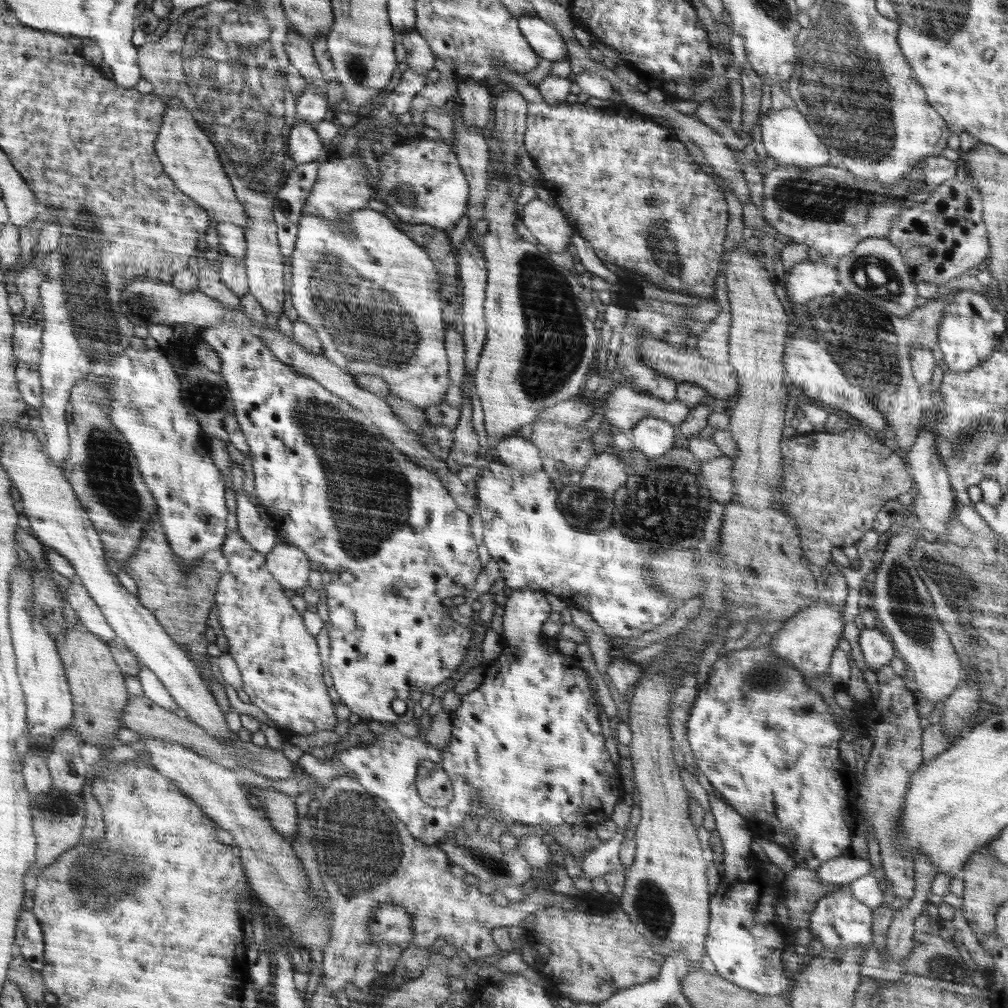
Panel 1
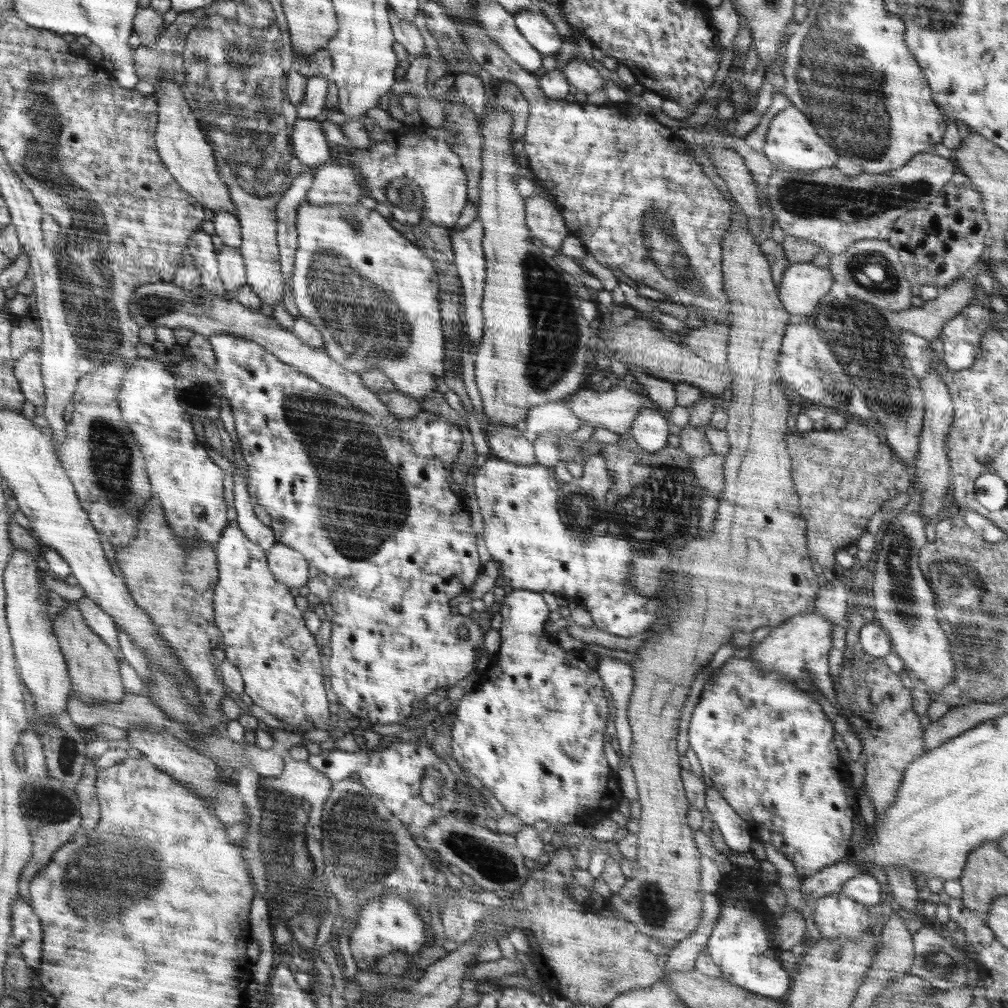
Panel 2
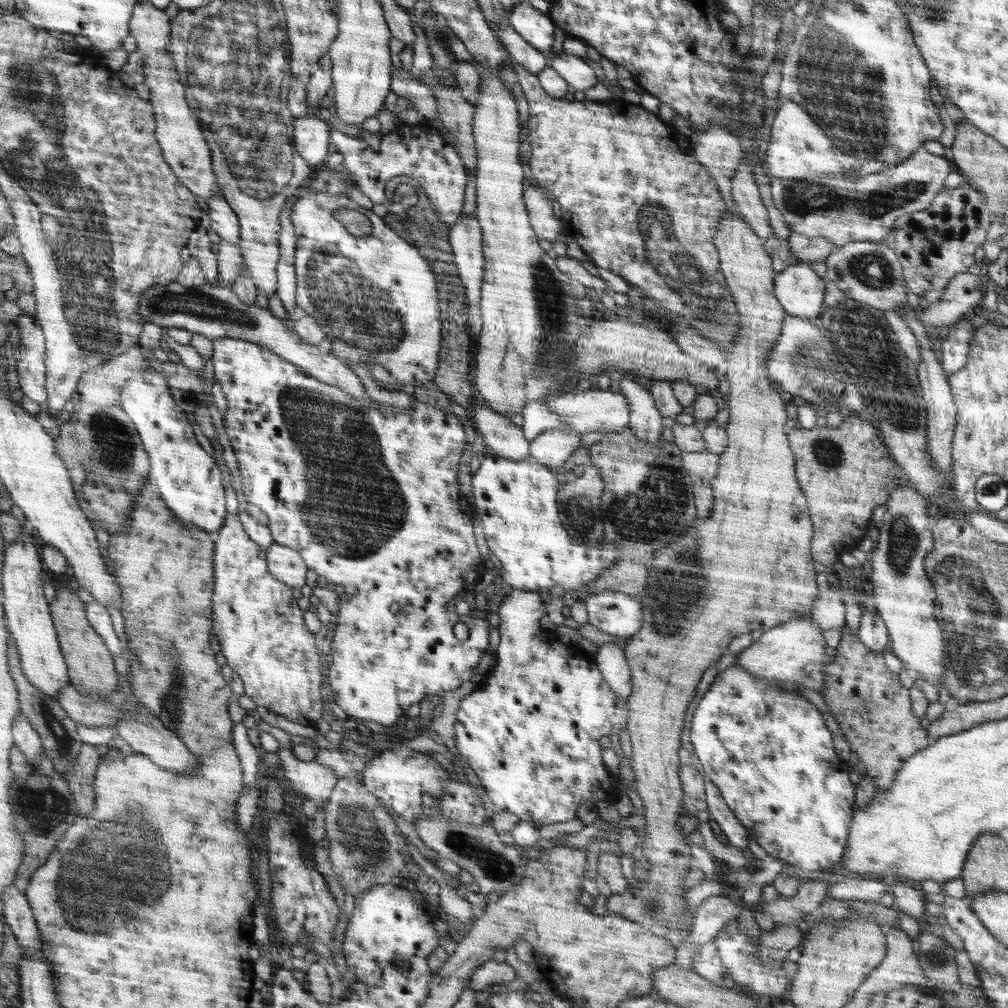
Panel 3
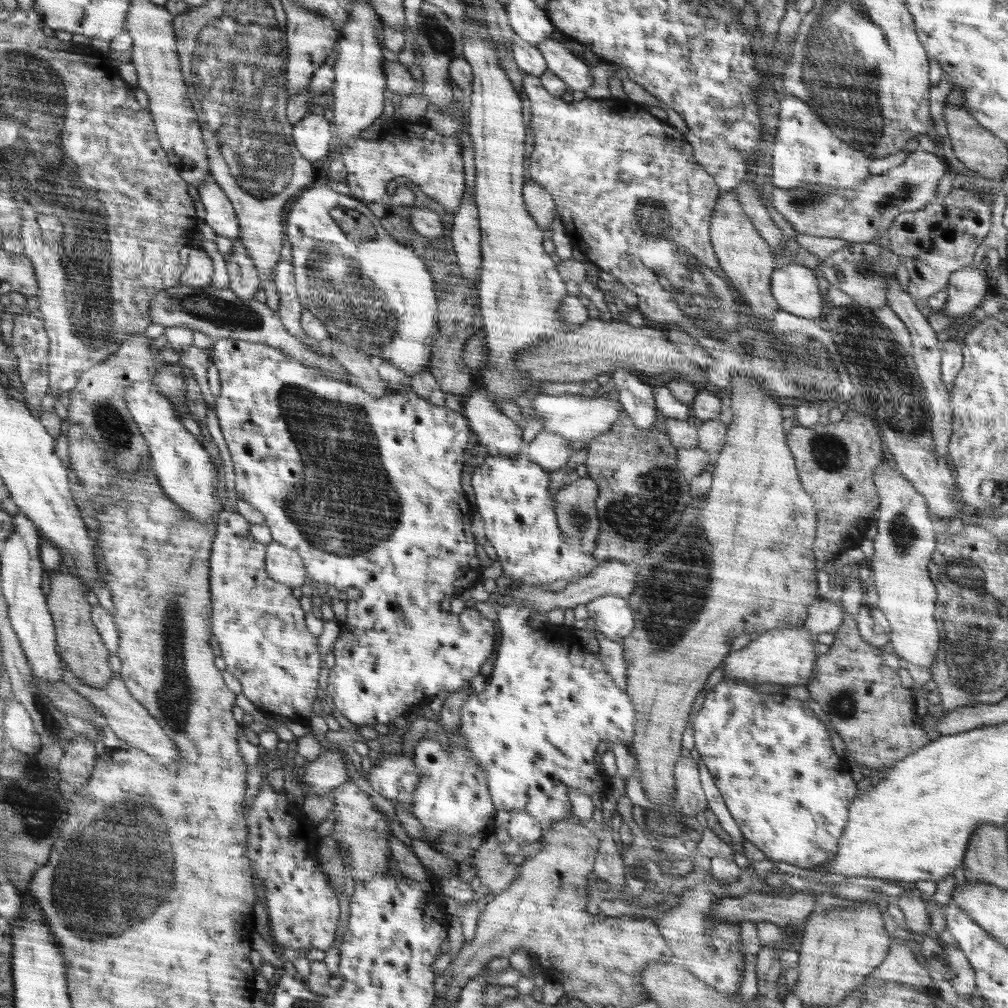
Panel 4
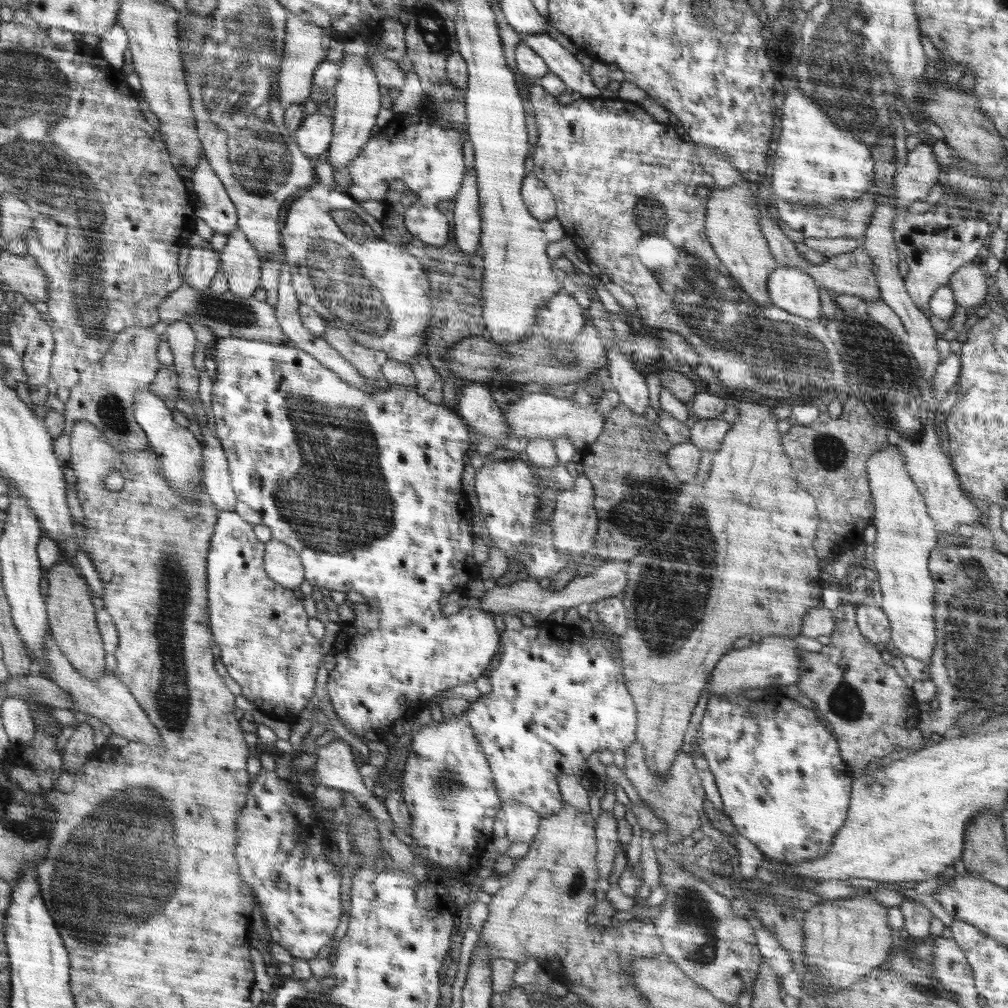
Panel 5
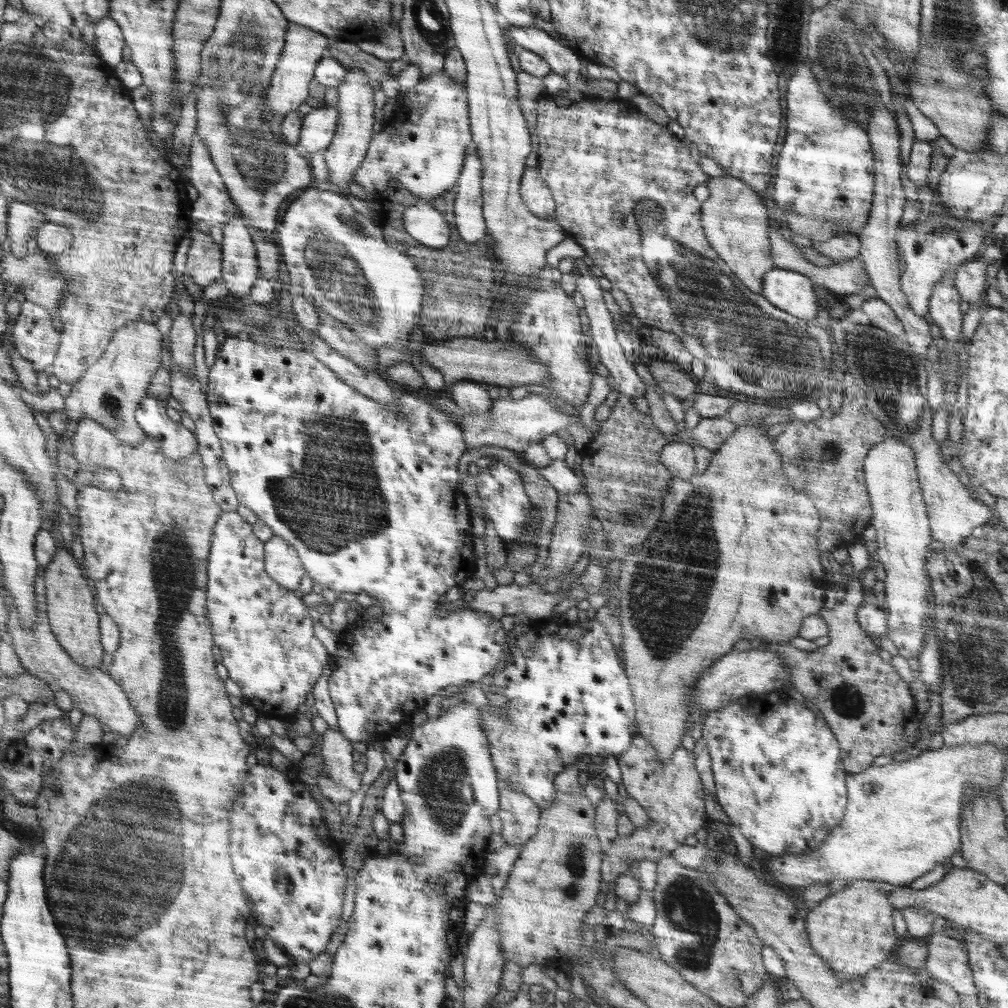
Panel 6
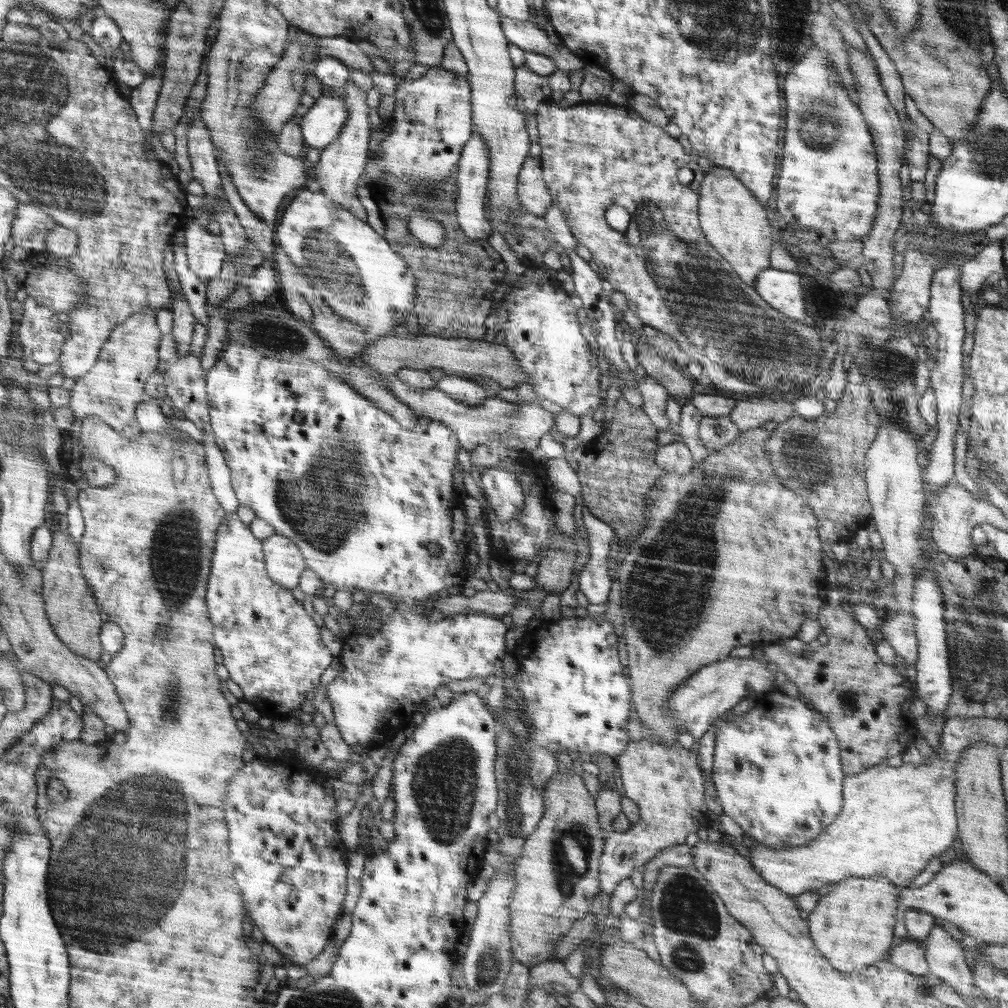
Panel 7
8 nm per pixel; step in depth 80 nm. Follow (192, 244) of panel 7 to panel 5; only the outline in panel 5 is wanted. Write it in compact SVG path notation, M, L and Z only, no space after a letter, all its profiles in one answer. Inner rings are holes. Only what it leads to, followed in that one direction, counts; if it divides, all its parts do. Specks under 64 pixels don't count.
M210 244L204 248L191 248L183 272L184 282L196 290L209 288L212 278L219 270L219 264L222 264L219 254Z

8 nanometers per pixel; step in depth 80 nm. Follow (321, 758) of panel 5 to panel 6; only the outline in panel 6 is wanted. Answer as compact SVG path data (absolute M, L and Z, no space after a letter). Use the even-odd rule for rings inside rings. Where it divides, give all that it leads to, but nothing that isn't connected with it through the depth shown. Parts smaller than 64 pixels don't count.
M328 729L324 732L322 745L317 748L324 758L325 770L322 774L334 782L350 788L353 792L360 788L361 775L353 769L352 745L339 731Z

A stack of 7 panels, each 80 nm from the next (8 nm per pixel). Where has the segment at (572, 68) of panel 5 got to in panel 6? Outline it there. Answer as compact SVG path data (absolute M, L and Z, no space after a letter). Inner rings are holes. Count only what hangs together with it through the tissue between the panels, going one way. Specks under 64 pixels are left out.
M508 25L508 36L516 45L528 50L535 51L541 55L550 65L551 72L564 75L569 82L569 86L578 88L586 94L586 81L580 76L580 57L572 49L560 44L554 37L551 37L542 29L535 25L519 27Z

